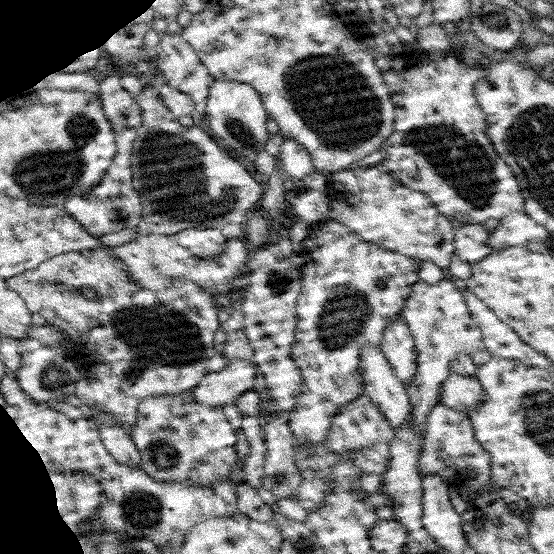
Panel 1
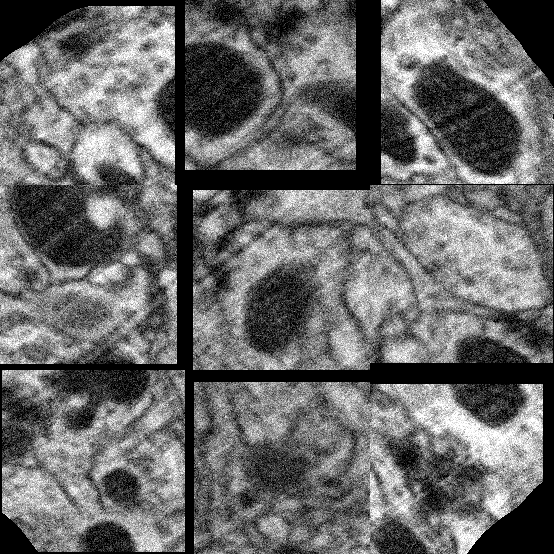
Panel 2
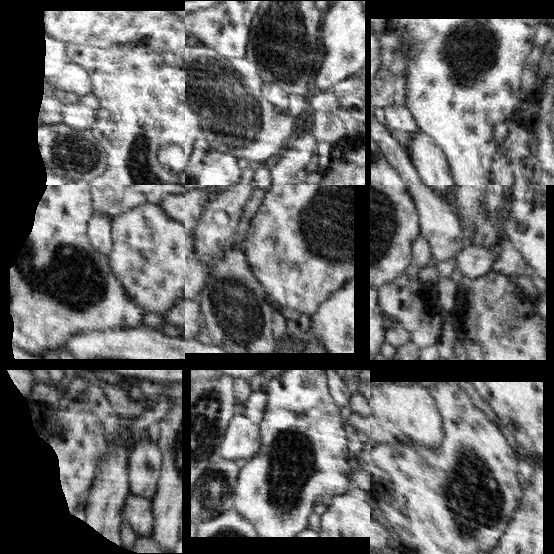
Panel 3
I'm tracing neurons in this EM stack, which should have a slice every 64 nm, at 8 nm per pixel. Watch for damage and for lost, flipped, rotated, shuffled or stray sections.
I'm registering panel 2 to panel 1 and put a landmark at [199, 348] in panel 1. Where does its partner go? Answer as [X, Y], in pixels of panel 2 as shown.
[143, 376]

